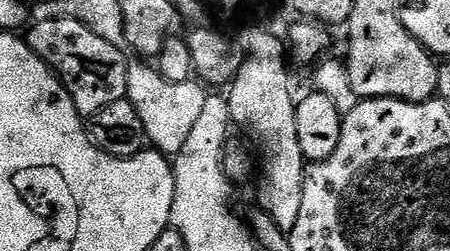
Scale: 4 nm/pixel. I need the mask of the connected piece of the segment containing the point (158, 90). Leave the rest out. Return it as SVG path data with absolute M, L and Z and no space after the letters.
M144 60L129 61L126 88L128 102L134 104L142 119L142 128L146 128L149 143L165 156L175 156L182 152L182 148L186 148L186 139L190 137L190 132L210 97L209 91L196 80L171 82L155 65Z

